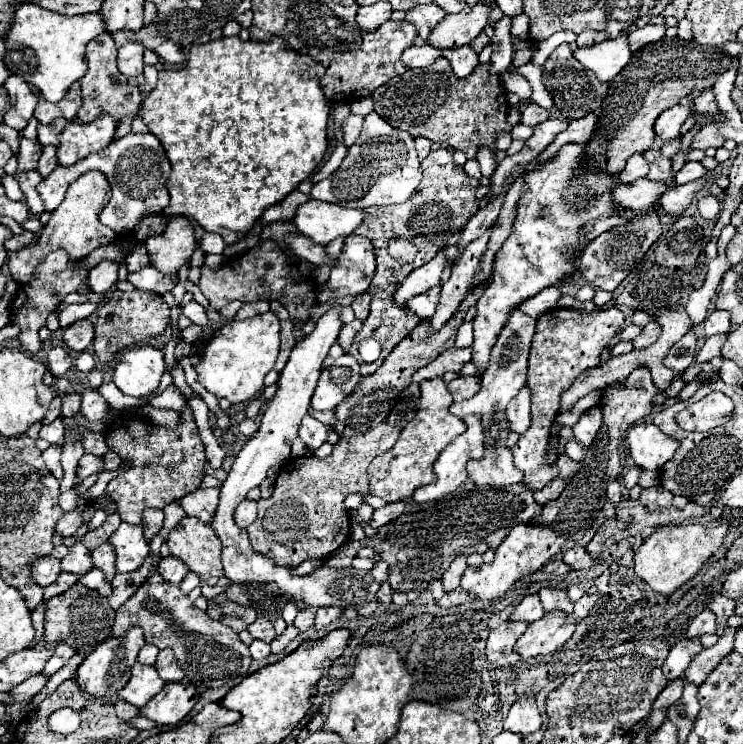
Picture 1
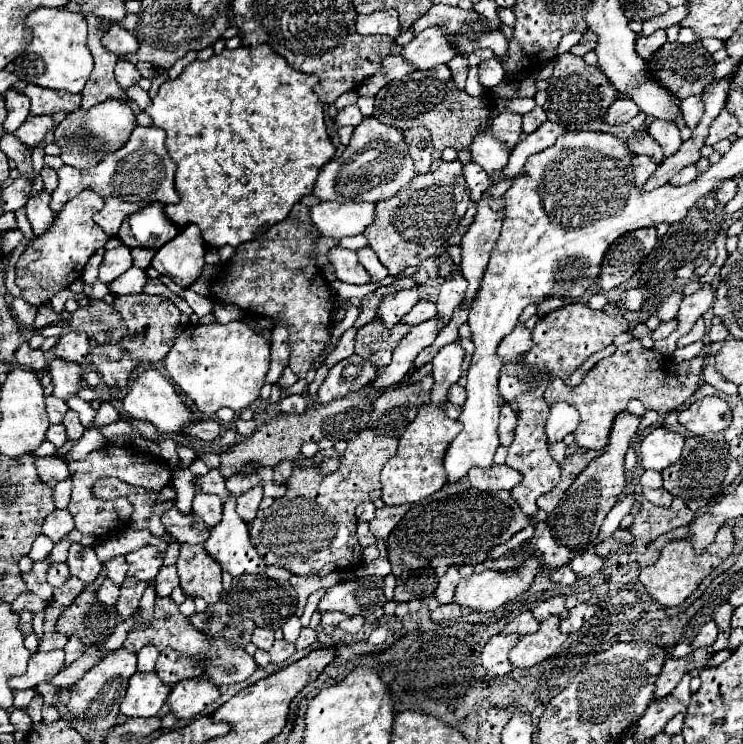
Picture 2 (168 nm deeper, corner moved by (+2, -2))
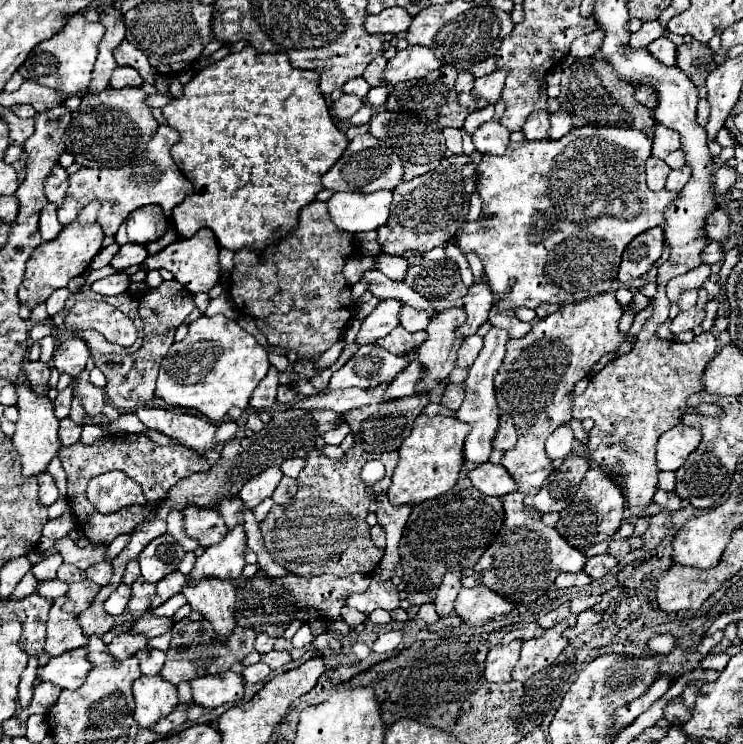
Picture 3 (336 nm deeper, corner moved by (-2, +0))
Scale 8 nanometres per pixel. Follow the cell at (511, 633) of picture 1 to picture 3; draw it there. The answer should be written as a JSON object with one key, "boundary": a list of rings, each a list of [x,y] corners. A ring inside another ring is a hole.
{"boundary":[[[521,640],[493,646],[485,660],[485,678],[491,682],[509,682],[511,670],[519,660],[519,650],[521,650]]]}

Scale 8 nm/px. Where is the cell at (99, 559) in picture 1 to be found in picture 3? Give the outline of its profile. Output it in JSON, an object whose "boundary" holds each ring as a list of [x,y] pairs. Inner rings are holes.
{"boundary":[[[137,560],[129,562],[129,564],[125,566],[125,576],[123,576],[123,582],[125,582],[127,586],[131,586],[131,584],[133,584],[139,576],[141,576],[141,574],[139,574],[139,562],[137,562]]]}

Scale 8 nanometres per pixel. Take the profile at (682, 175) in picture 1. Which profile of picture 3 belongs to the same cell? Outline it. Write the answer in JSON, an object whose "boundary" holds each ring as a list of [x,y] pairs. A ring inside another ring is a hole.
{"boundary":[[[683,166],[683,168],[679,168],[679,170],[671,170],[671,174],[667,176],[665,188],[679,192],[679,190],[689,182],[689,178],[691,178],[691,168],[689,168],[689,166]]]}

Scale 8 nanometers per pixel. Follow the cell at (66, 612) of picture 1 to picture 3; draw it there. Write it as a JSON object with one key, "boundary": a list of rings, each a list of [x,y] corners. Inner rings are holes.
{"boundary":[[[109,582],[107,586],[101,586],[101,590],[95,596],[95,602],[91,602],[89,610],[77,616],[79,626],[83,628],[83,634],[87,634],[87,636],[91,636],[91,634],[103,636],[105,632],[115,628],[115,616],[111,616],[111,614],[107,614],[103,610],[103,602],[107,600],[107,594],[111,594],[111,590],[115,590],[115,588],[117,588],[115,582]]]}

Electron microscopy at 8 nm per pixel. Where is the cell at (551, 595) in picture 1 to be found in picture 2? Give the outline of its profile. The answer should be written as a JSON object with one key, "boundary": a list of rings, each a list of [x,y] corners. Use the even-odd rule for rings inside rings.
{"boundary":[[[555,596],[555,598],[549,598],[545,602],[541,602],[537,608],[533,608],[533,616],[539,620],[539,622],[545,622],[549,616],[557,614],[559,618],[567,618],[569,616],[569,610],[565,608],[565,596]]]}

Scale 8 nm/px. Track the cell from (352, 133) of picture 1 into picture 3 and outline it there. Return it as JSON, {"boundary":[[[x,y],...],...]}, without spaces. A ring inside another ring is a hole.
{"boundary":[[[343,94],[339,100],[333,102],[333,112],[339,120],[349,120],[359,108],[363,106],[363,100],[351,94]]]}

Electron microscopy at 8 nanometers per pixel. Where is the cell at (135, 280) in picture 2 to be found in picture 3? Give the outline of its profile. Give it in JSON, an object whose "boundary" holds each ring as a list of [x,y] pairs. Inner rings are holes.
{"boundary":[[[117,272],[113,276],[93,282],[91,290],[101,296],[117,296],[117,294],[123,294],[129,288],[129,284],[131,284],[131,276],[125,272]]]}

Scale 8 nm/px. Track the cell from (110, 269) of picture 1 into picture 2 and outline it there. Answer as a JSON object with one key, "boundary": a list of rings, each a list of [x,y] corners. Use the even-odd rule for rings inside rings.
{"boundary":[[[119,246],[115,250],[107,250],[105,258],[99,266],[99,278],[109,284],[113,282],[117,276],[121,276],[123,272],[127,272],[133,266],[133,258],[131,258],[131,250],[125,246]]]}

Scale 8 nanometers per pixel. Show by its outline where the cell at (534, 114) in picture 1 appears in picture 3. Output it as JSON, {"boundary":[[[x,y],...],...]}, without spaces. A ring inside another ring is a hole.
{"boundary":[[[541,110],[541,112],[535,112],[527,118],[523,130],[527,140],[543,140],[547,138],[547,132],[549,132],[549,112],[547,110]]]}

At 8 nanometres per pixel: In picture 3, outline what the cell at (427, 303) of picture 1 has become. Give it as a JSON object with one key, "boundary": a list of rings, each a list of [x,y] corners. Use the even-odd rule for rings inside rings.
{"boundary":[[[403,306],[401,308],[401,314],[399,314],[399,320],[401,320],[401,326],[409,332],[417,332],[417,330],[425,330],[429,320],[431,320],[431,314],[427,312],[421,312],[421,310],[415,310],[411,306]]]}

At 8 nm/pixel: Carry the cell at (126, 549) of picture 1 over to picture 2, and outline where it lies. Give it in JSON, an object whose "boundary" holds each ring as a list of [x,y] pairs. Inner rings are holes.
{"boundary":[[[143,546],[139,550],[129,552],[125,556],[127,564],[129,564],[127,576],[151,582],[157,576],[157,572],[161,570],[161,566],[163,566],[163,556],[165,556],[165,552],[157,550],[155,546]]]}

